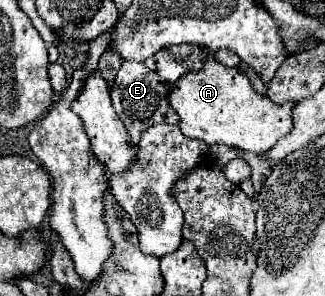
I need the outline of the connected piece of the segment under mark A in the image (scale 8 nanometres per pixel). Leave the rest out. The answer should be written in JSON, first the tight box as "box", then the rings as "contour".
{"box":[168,57,296,155],"contour":[[[212,57],[206,59],[204,71],[186,73],[170,91],[168,101],[172,109],[176,109],[176,113],[180,115],[180,129],[186,137],[204,141],[206,145],[224,143],[240,147],[256,155],[270,151],[280,137],[290,133],[290,115],[292,107],[296,105],[292,101],[284,105],[272,103],[270,97],[256,93],[248,77],[244,77],[236,67],[224,67]]]}

